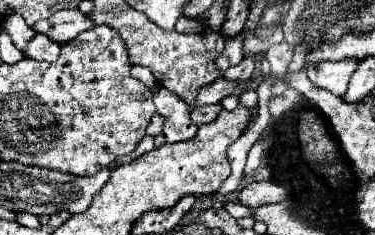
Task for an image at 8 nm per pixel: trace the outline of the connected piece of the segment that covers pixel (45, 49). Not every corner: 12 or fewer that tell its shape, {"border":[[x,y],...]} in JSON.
{"border":[[34,34],[22,50],[24,58],[52,62],[60,46]]}

